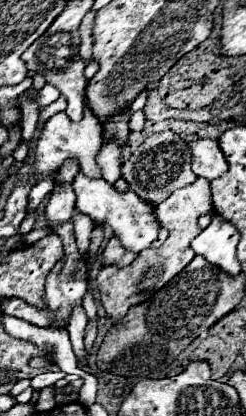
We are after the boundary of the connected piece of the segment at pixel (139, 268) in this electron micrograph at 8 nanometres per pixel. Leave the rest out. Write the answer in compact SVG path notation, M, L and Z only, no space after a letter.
M197 178L193 184L175 190L167 200L157 204L157 218L159 218L161 226L165 226L169 230L169 238L163 242L163 246L143 250L125 268L103 266L99 276L95 278L101 306L105 308L105 314L113 322L119 322L131 306L141 304L147 298L151 298L159 288L163 288L173 276L177 276L193 260L195 252L191 250L189 244L201 232L197 226L197 220L199 220L199 216L203 216L211 210L213 210L211 190L209 190L209 180L205 180L205 178Z

